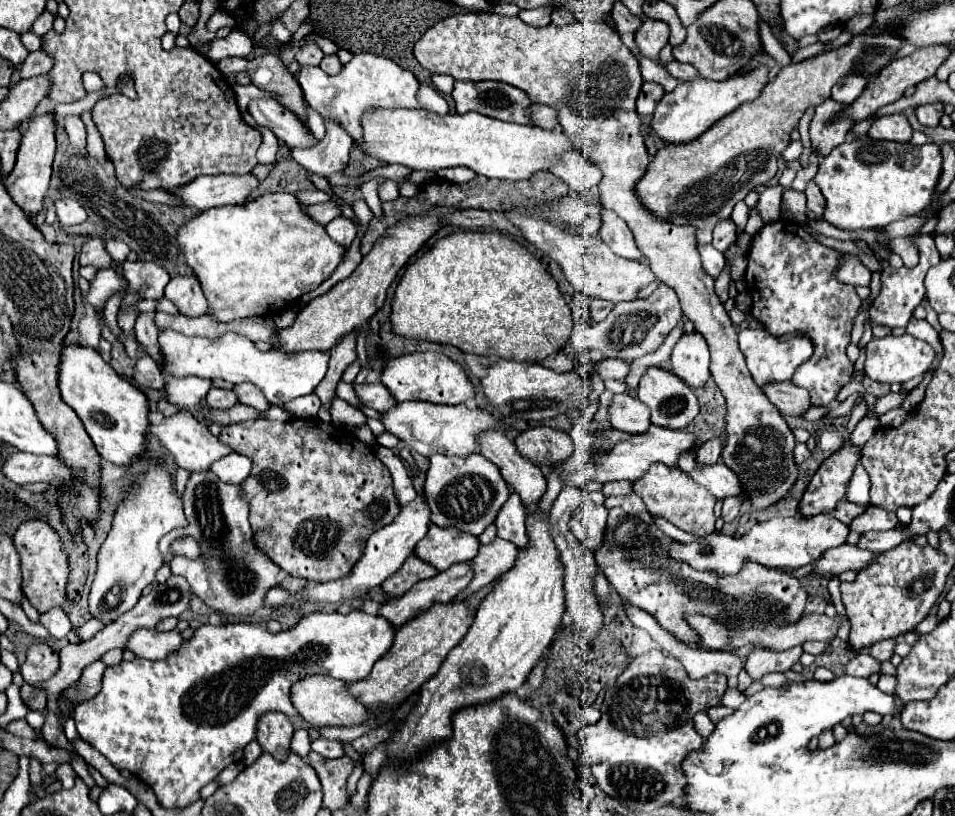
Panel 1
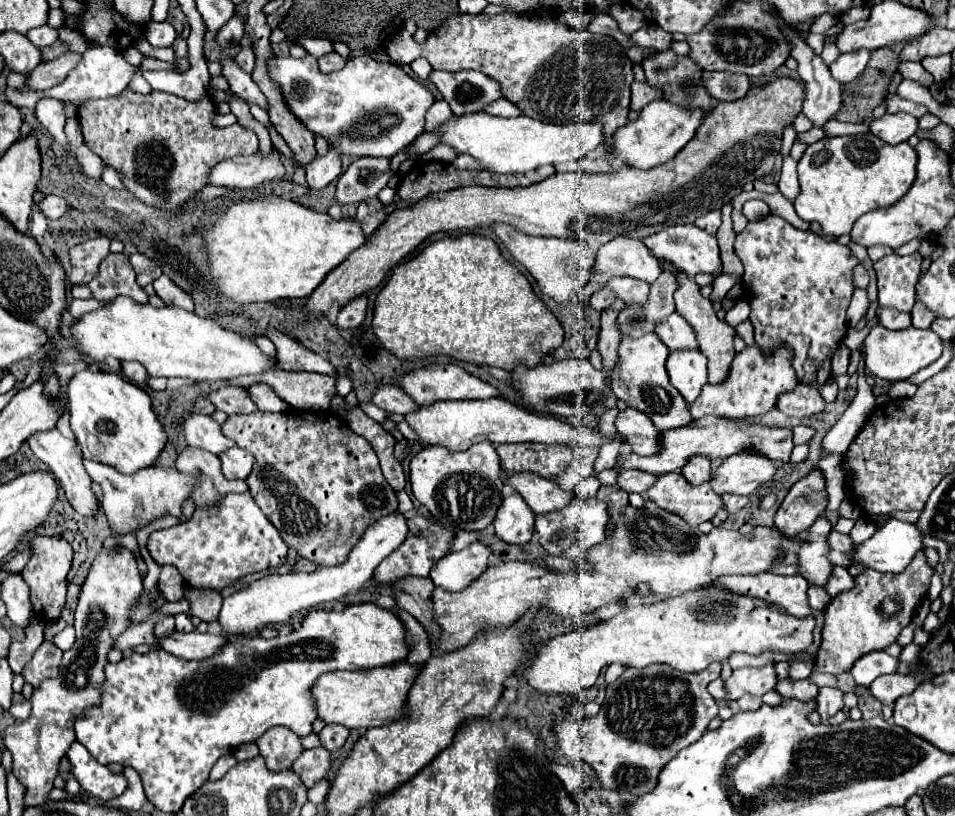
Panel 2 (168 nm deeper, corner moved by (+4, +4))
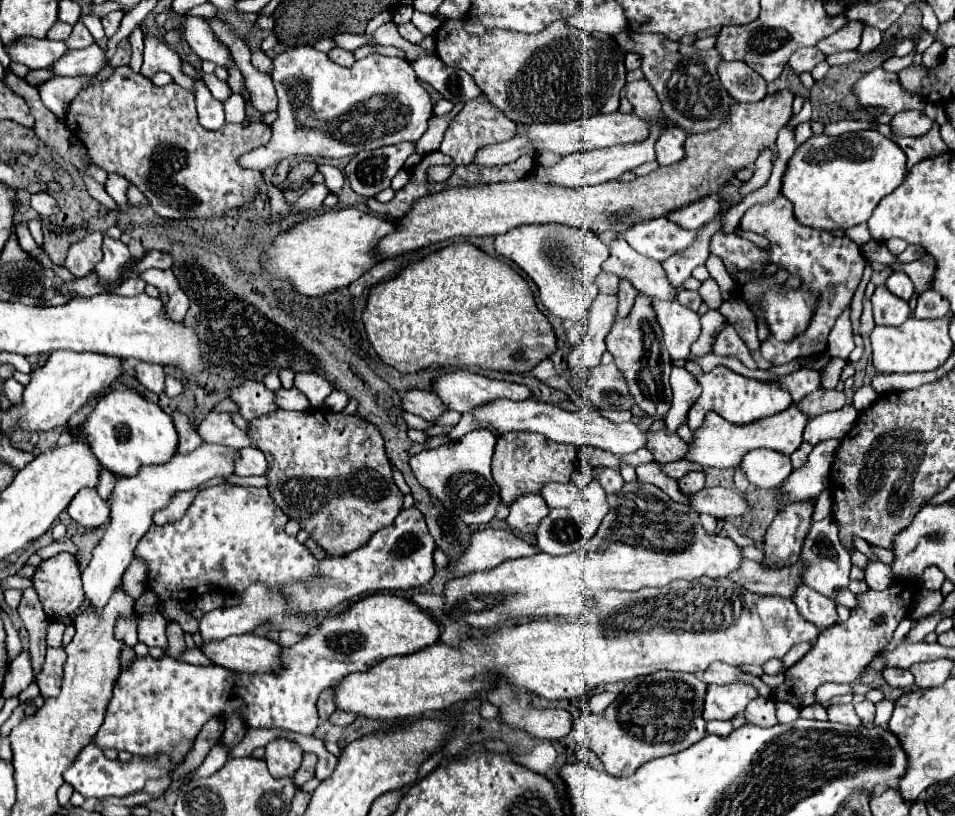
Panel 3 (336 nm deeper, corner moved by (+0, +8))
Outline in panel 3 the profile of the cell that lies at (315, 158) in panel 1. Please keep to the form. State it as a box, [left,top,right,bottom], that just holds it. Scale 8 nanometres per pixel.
[293,184,329,214]

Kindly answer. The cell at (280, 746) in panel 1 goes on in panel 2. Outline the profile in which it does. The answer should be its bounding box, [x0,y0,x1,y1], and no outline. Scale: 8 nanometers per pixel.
[257,726,303,770]

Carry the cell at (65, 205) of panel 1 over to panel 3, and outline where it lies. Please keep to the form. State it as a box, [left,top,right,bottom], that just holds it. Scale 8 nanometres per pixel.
[31,192,59,216]

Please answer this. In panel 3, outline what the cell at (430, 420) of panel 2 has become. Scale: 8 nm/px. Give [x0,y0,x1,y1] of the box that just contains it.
[473,400,647,454]

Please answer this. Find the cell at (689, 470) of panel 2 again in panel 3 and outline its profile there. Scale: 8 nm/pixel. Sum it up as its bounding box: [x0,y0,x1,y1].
[677,472,705,494]

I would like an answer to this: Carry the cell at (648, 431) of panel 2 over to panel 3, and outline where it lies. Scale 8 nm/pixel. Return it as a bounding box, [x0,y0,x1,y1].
[647,428,689,464]

